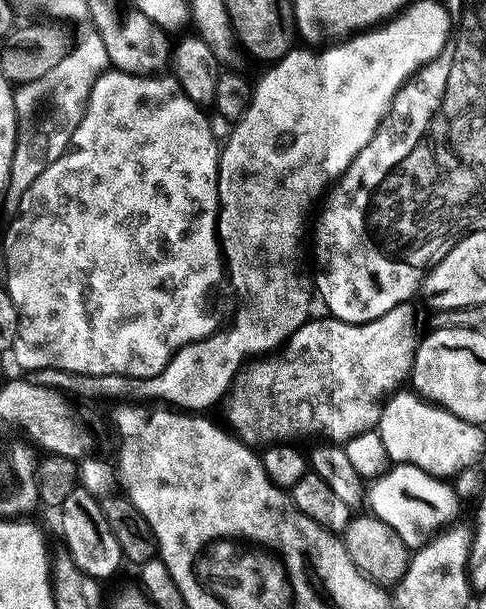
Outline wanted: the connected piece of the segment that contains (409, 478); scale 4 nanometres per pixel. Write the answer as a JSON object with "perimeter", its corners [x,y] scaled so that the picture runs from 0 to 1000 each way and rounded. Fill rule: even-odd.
{"perimeter":[[[809,762],[761,795],[767,796],[755,801],[757,839],[796,857],[796,864],[805,864],[846,903],[864,900],[885,880],[914,869],[934,852],[930,847],[944,831],[930,793],[862,772],[862,765]]]}

